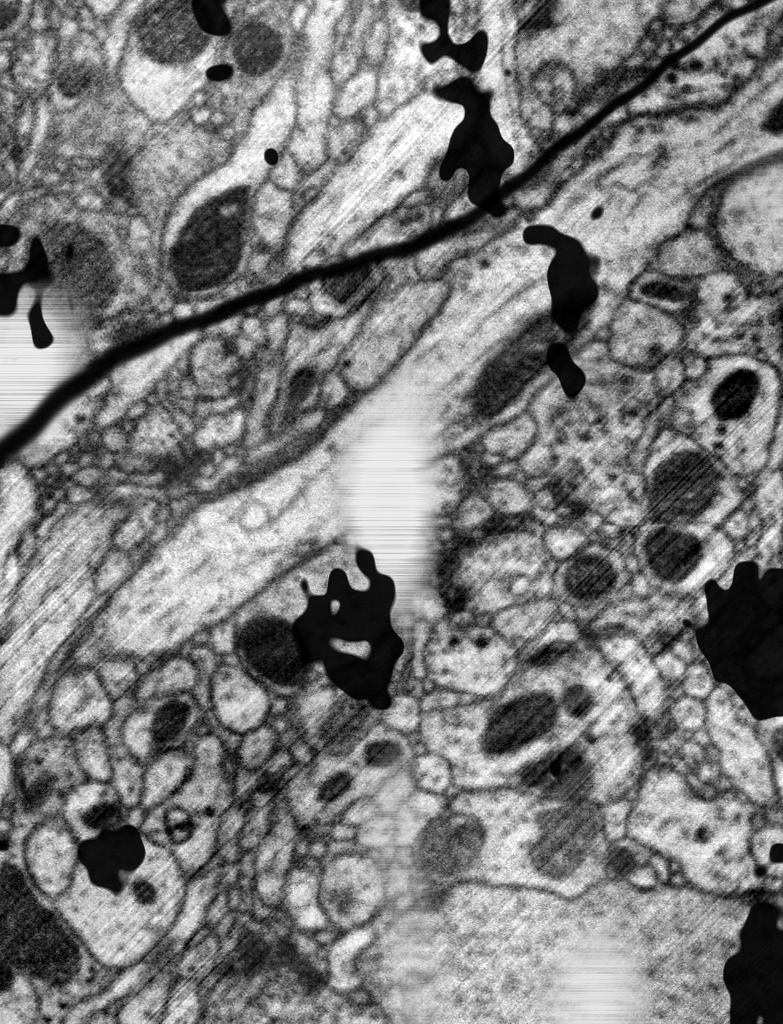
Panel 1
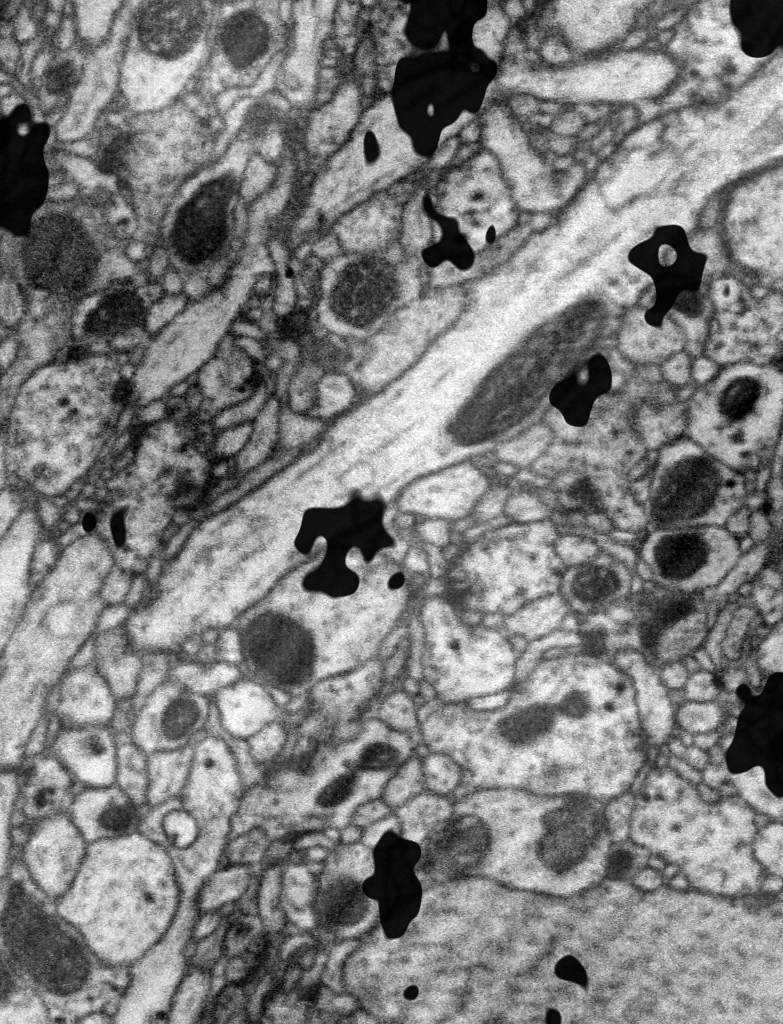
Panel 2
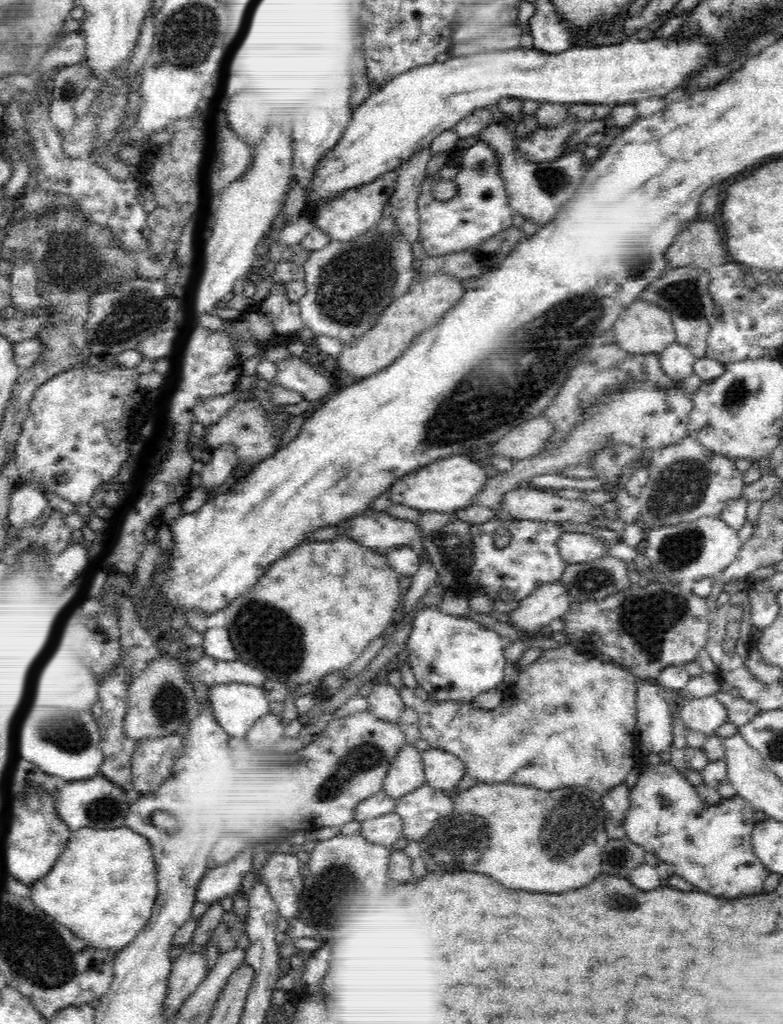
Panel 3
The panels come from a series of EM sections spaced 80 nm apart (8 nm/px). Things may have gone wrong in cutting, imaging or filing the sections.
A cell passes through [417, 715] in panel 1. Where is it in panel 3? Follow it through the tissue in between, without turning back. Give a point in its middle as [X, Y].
[387, 704]

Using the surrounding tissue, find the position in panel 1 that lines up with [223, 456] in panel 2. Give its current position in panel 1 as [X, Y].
[217, 446]

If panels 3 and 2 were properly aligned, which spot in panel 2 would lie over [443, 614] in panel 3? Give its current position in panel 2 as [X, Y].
[452, 617]

